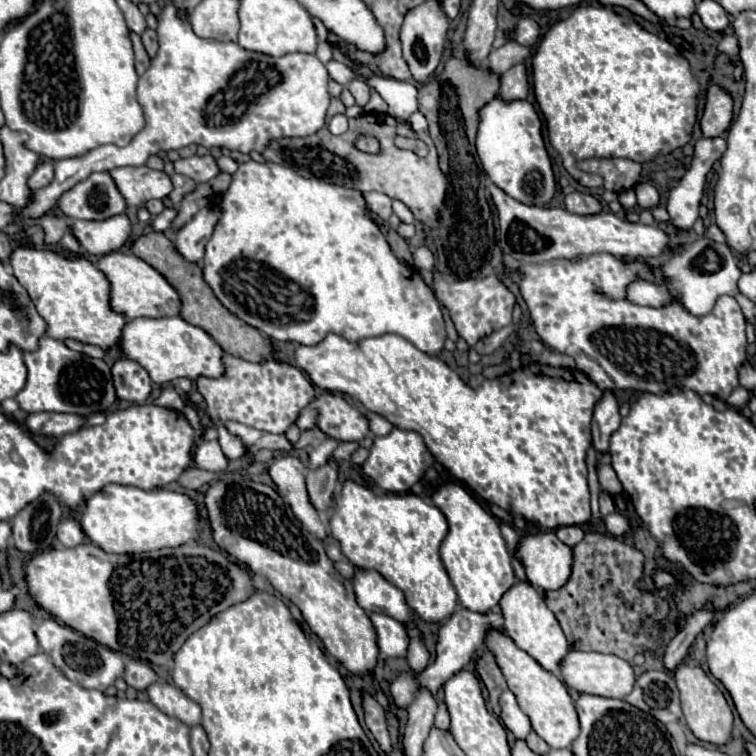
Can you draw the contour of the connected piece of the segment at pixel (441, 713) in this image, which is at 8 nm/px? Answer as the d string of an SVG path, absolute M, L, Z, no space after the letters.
M439 703L439 711L435 715L435 727L443 729L443 731L449 731L449 713L447 713L445 703Z

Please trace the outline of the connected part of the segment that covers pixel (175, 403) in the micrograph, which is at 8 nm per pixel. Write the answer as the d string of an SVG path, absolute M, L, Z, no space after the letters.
M165 387L155 403L163 405L163 407L169 407L169 409L175 409L175 411L183 411L183 401L173 387Z

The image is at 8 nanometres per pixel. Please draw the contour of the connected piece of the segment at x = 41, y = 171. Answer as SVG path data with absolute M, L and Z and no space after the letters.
M39 163L39 165L35 167L35 171L31 173L27 185L29 185L31 191L41 189L43 185L49 185L49 183L51 183L51 177L53 177L53 165L51 165L51 163Z

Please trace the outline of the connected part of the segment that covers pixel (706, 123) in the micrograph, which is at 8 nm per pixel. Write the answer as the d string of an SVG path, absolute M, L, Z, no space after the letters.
M711 83L707 89L707 105L701 117L703 137L723 135L733 119L733 97L723 87Z

